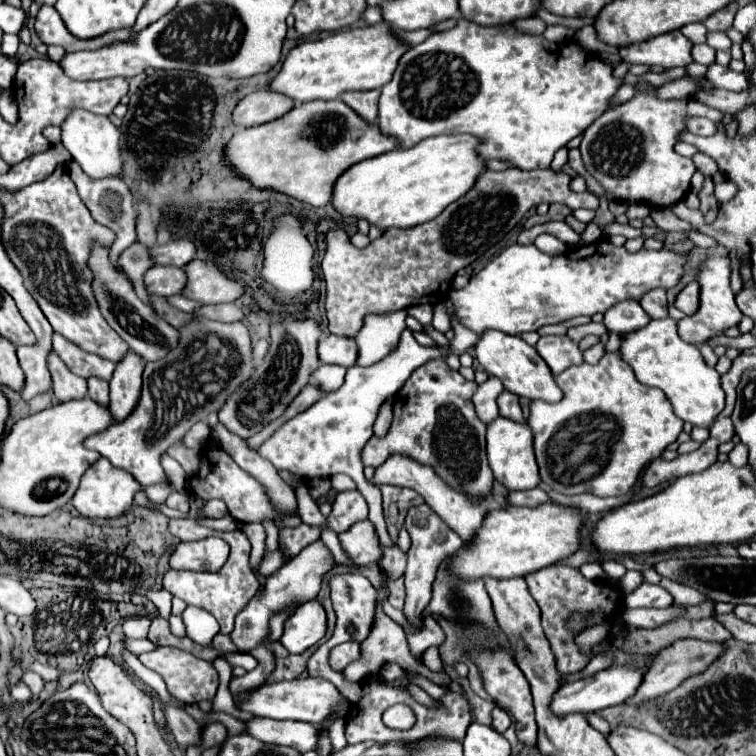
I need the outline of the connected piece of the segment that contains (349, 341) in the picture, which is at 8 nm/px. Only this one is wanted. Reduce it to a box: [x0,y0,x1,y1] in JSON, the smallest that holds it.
[317,334,357,368]

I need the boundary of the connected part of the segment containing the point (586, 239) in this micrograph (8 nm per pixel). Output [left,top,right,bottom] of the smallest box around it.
[581,222,601,244]

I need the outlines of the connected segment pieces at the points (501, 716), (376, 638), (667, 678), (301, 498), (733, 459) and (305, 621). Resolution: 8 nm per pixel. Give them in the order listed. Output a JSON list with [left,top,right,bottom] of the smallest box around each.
[[493,708,511,734],[343,600,436,682],[627,638,727,704],[295,484,327,526],[729,442,747,466],[281,602,327,654]]

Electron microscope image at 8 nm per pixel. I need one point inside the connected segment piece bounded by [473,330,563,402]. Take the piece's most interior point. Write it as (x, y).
(522, 371)

